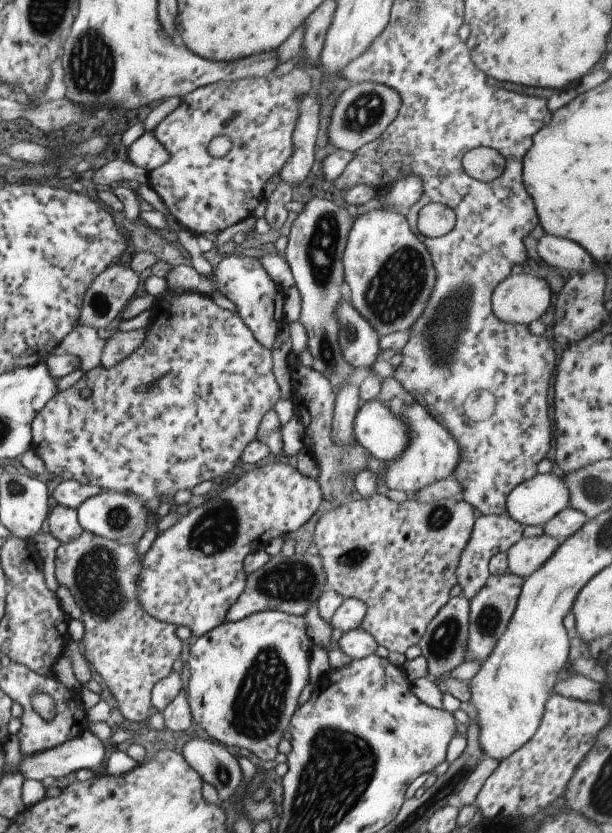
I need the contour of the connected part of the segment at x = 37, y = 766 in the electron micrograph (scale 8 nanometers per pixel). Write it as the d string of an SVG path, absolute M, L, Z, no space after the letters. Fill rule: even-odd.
M87 728L84 729L76 738L60 744L60 746L54 746L54 748L48 748L48 750L42 750L42 752L36 752L32 756L22 756L22 764L20 764L20 772L24 776L24 780L37 780L42 781L44 778L58 778L59 776L66 776L70 772L77 772L81 768L84 770L92 770L94 774L105 774L104 765L107 760L106 748L104 744L96 734L92 734Z

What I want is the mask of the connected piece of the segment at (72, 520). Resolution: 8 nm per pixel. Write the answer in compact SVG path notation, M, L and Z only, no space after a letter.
M60 504L52 507L52 512L48 512L45 522L45 530L52 533L52 536L58 538L61 543L78 540L85 531L78 522L77 511L64 508Z

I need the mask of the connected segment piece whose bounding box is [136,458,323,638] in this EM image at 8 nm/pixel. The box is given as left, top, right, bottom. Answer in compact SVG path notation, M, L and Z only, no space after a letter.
M285 458L256 466L234 484L213 493L200 506L190 510L176 524L157 535L144 554L142 572L136 582L138 604L142 610L146 610L156 620L177 627L188 627L192 636L197 638L226 621L228 608L244 592L244 558L254 550L265 548L275 538L293 535L316 514L323 499L317 479L302 475Z

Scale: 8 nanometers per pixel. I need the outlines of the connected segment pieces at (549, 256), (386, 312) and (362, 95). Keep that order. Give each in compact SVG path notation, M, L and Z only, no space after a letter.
M546 234L537 240L536 243L538 254L542 260L556 268L556 271L572 271L576 274L586 274L594 264L592 256L586 254L578 244L566 240L566 238L558 238Z
M372 210L354 219L343 265L350 302L378 336L410 329L422 316L436 282L430 252L421 237L414 234L405 215L390 210Z
M364 81L347 88L336 98L333 106L327 132L328 143L338 150L354 152L376 140L397 116L401 102L394 88L380 83Z

